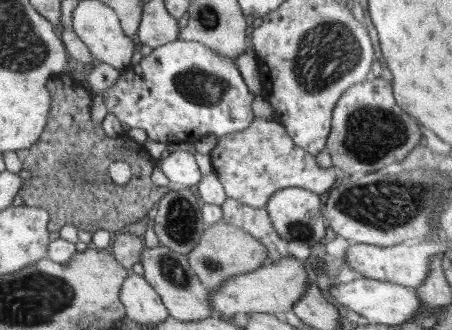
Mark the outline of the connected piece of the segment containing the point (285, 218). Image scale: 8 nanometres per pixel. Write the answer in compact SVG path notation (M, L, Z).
M288 187L272 195L266 207L276 231L279 231L282 238L307 243L312 247L326 237L325 211L322 207L322 199L316 192L301 187Z

